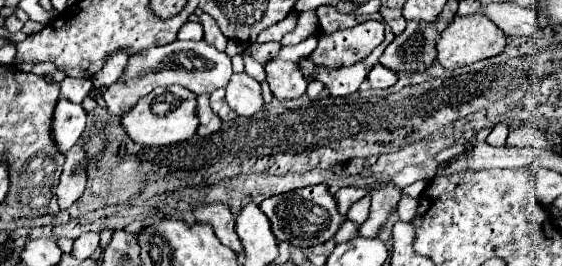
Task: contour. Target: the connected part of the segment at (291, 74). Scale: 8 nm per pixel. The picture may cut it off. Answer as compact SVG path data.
M311 35L299 45L293 47L281 47L281 51L275 55L275 59L267 61L265 67L265 79L271 87L273 97L277 99L295 99L301 97L307 89L307 81L301 73L301 59L311 55L311 51L317 45L317 35Z

